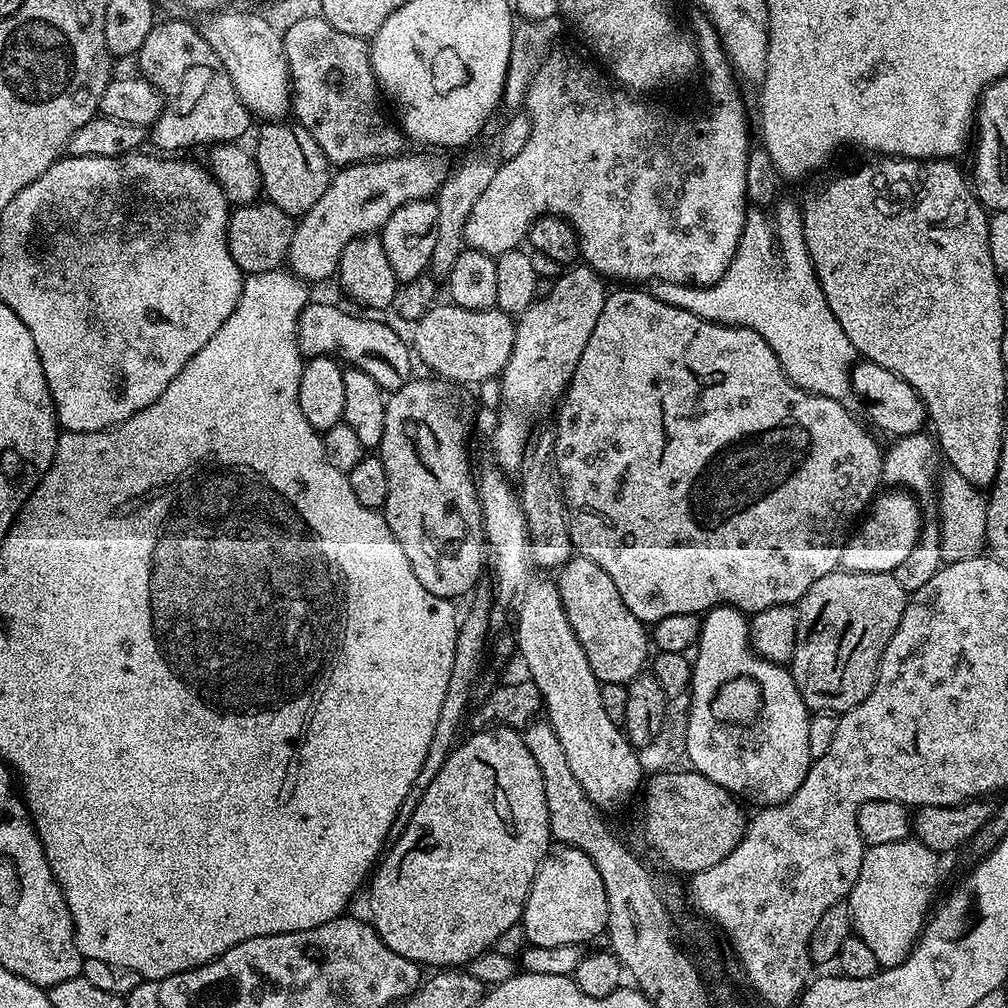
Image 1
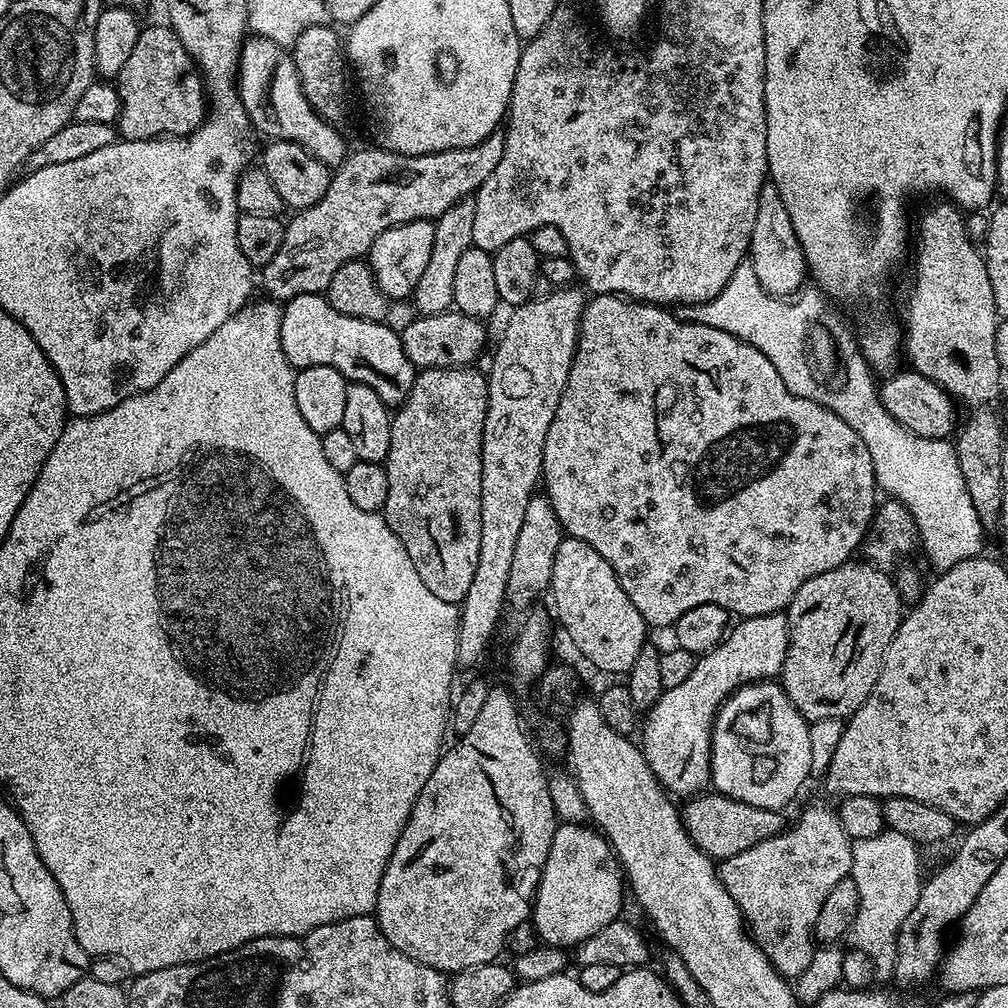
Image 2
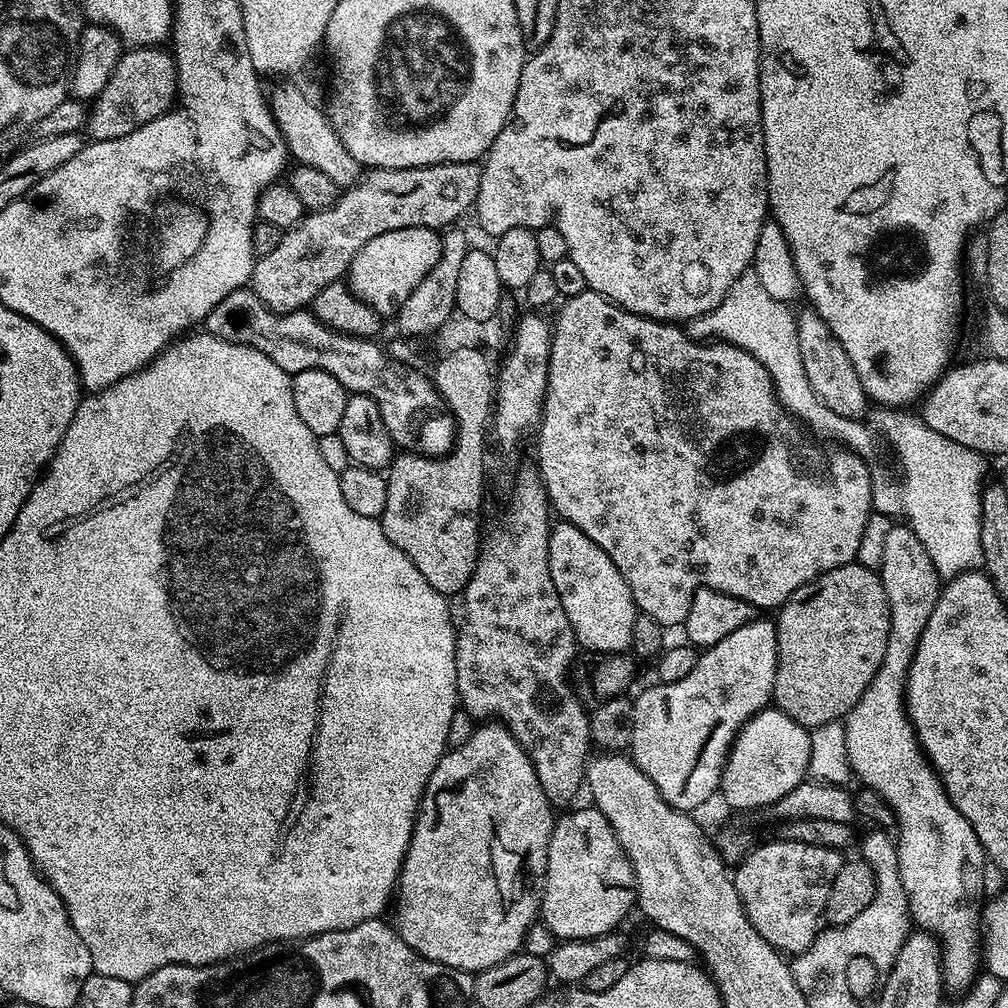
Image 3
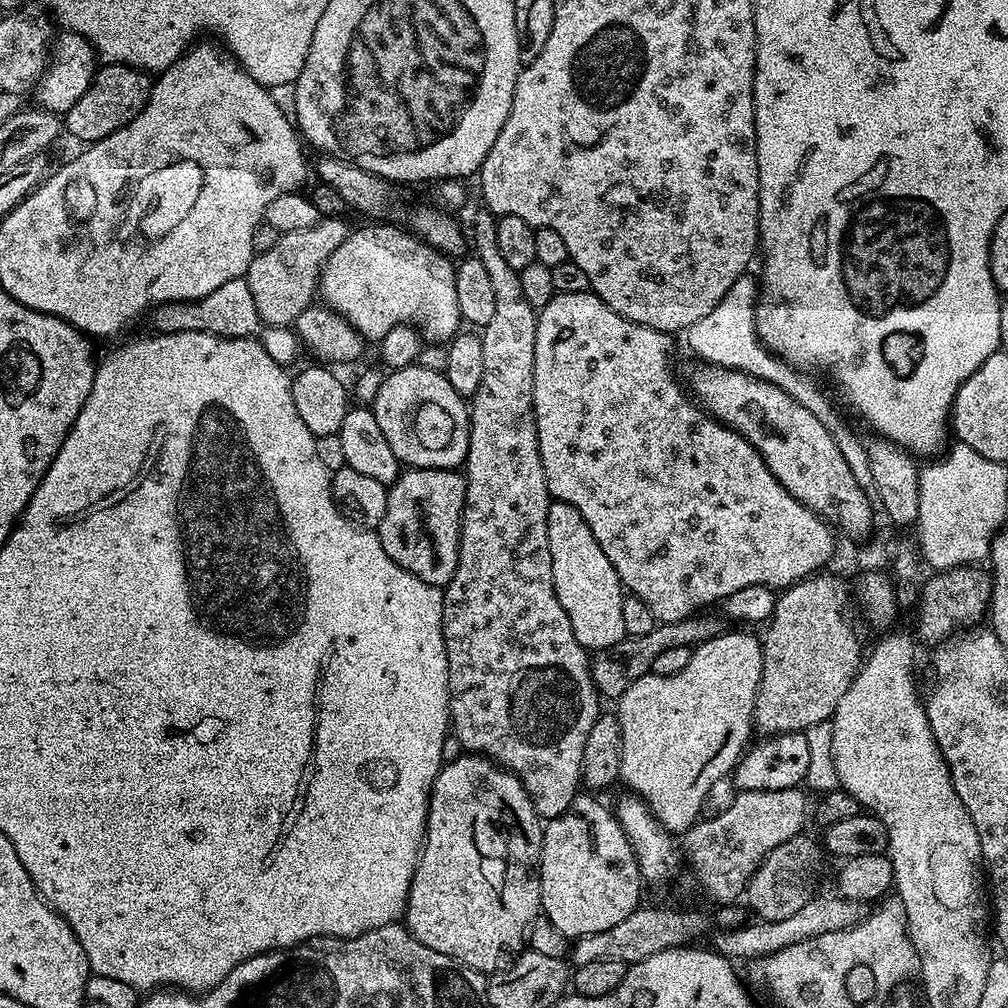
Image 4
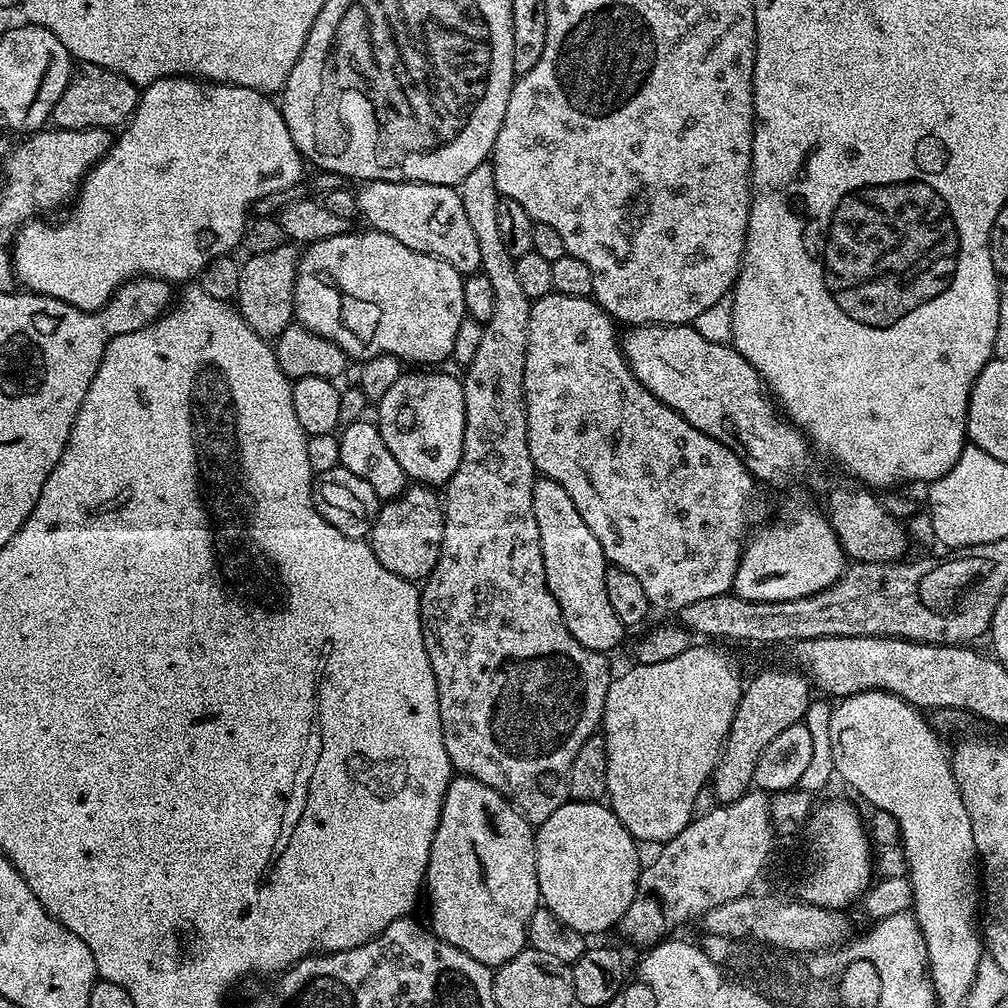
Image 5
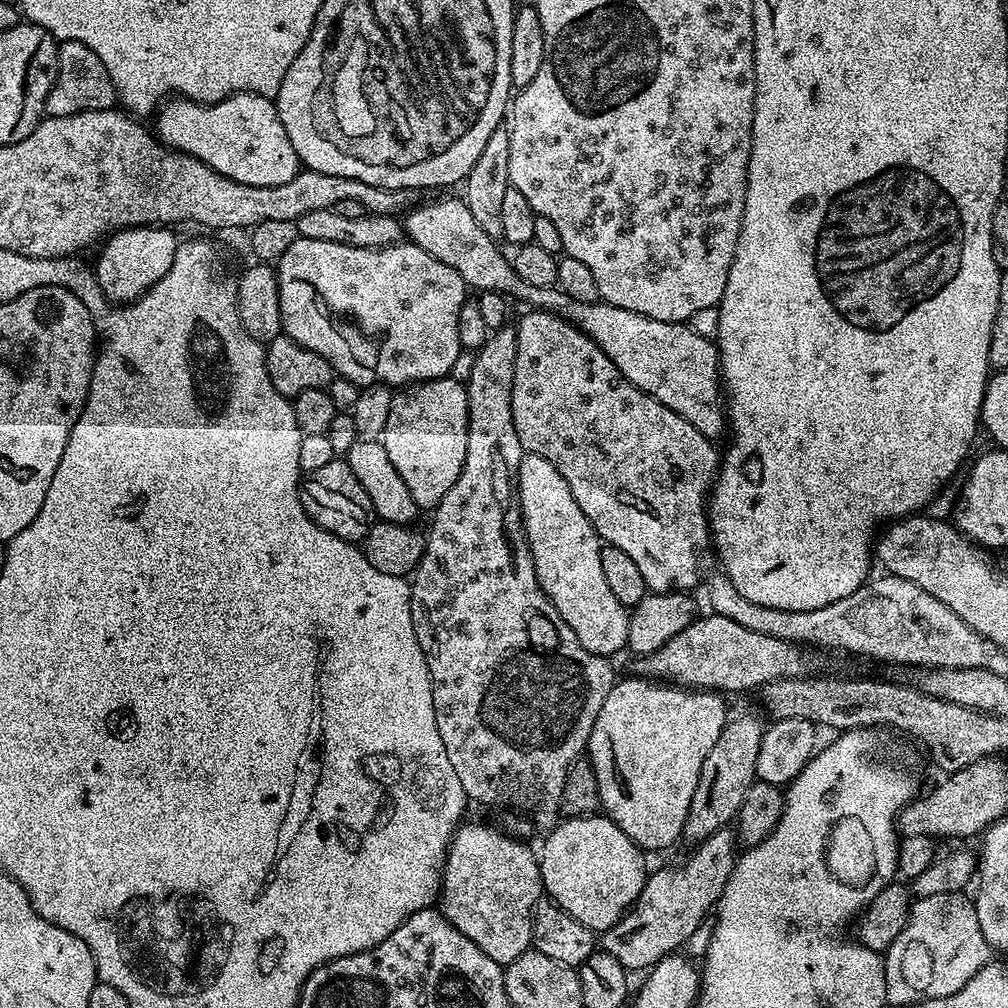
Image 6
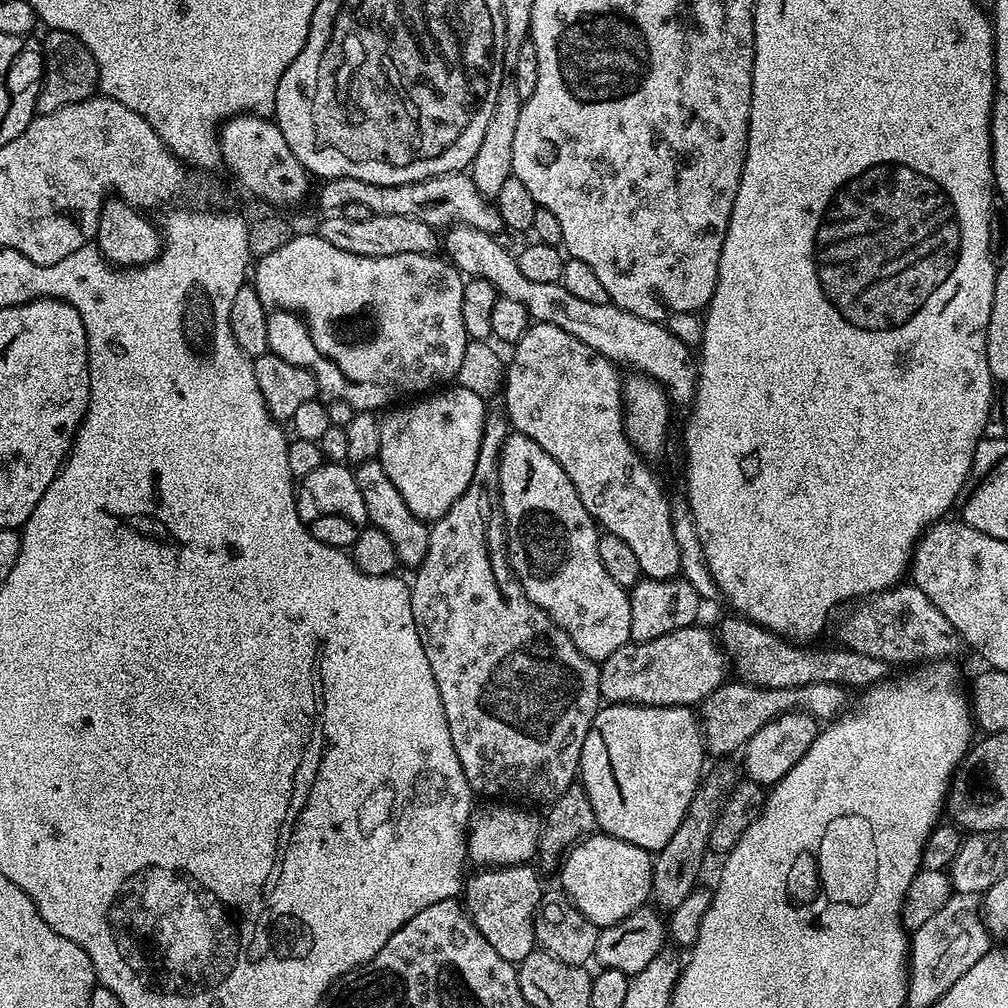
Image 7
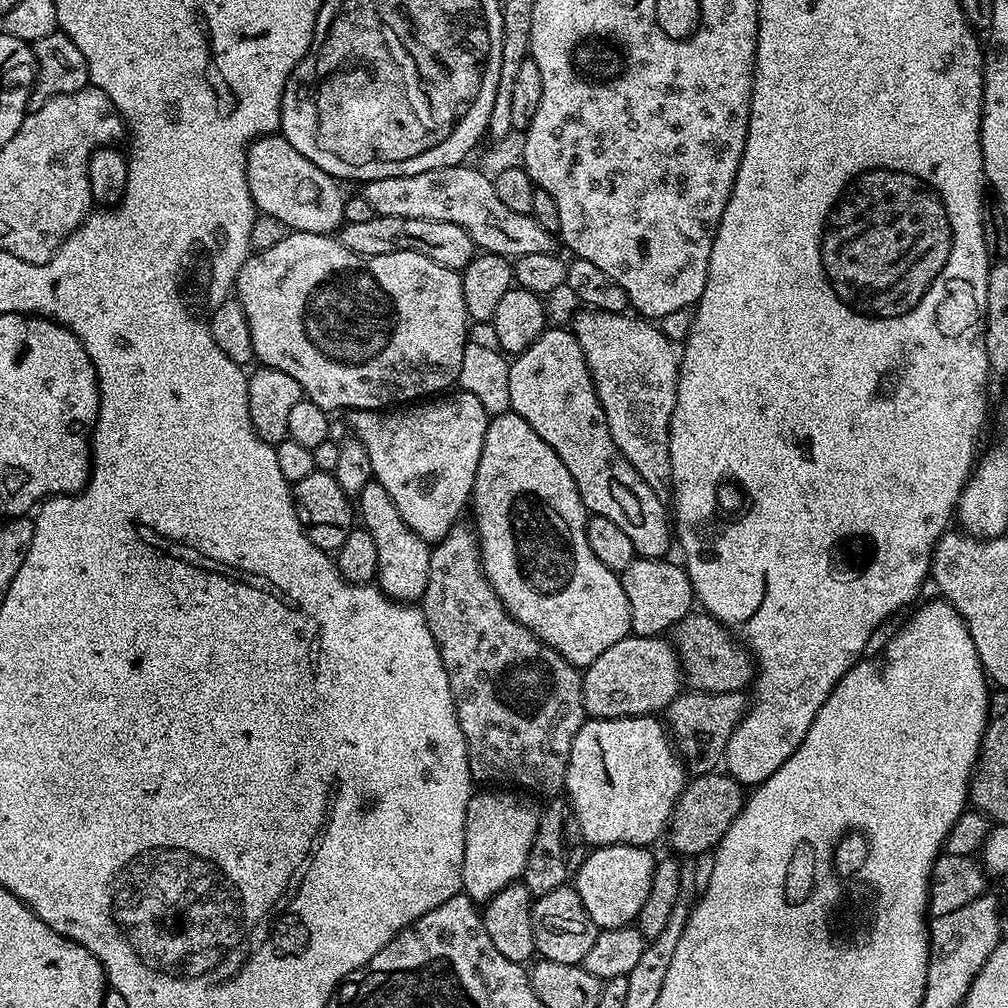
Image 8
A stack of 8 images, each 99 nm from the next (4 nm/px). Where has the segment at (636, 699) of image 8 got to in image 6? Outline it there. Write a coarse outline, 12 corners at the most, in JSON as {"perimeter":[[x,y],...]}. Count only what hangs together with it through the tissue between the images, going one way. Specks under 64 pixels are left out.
{"perimeter":[[730,618],[693,620],[635,675],[748,692],[815,677],[819,656]]}

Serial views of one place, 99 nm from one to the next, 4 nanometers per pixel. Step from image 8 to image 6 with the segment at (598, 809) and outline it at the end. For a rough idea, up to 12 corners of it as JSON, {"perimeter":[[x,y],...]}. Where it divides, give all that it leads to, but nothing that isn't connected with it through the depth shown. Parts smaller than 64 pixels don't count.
{"perimeter":[[617,679],[588,739],[641,849],[684,835],[723,695]]}

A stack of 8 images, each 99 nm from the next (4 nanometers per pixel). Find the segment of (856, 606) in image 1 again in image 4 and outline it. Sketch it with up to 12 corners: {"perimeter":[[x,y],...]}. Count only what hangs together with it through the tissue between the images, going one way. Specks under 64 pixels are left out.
{"perimeter":[[850,584],[775,597],[752,711],[765,737],[831,720],[862,663]]}

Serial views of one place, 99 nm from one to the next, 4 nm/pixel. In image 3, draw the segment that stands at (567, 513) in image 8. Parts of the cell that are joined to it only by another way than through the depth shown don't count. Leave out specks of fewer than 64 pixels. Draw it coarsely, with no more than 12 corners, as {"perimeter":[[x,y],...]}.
{"perimeter":[[556,522],[550,578],[577,645],[632,647],[626,578],[578,526]]}

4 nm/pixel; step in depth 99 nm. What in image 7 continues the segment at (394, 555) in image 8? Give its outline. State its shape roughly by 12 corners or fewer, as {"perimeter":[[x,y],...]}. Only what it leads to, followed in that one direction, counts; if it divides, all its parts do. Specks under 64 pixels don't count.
{"perimeter":[[379,459],[354,471],[368,524],[396,559],[419,568],[429,525],[406,506]]}

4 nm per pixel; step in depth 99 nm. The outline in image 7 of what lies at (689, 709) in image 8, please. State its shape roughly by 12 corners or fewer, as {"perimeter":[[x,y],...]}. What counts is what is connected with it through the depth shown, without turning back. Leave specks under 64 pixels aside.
{"perimeter":[[725,682],[699,705],[716,758],[739,753],[787,712],[828,722],[839,684],[759,688]]}

